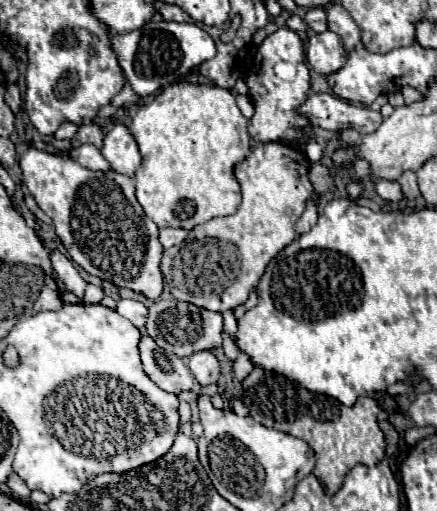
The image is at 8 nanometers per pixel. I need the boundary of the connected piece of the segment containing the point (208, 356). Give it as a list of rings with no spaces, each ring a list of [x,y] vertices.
[[[196,352],[190,356],[190,370],[194,374],[194,378],[202,384],[216,384],[218,376],[220,376],[220,366],[218,360],[212,352]]]

